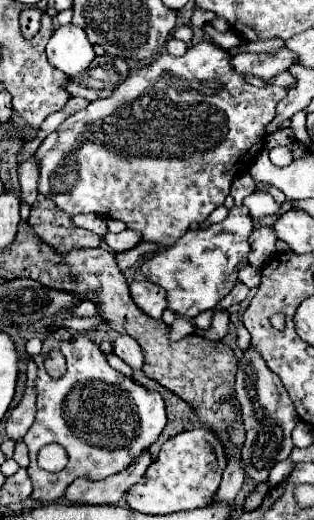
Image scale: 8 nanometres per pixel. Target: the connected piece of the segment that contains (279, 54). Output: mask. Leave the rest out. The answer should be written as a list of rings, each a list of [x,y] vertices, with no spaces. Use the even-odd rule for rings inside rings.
[[[286,47],[272,53],[238,53],[232,57],[232,67],[240,75],[258,75],[262,81],[286,71],[298,61],[298,55]]]

